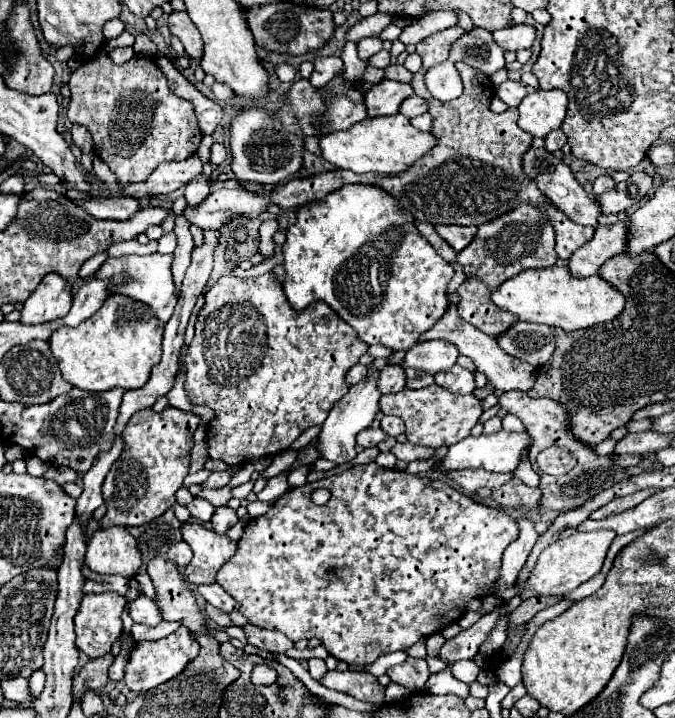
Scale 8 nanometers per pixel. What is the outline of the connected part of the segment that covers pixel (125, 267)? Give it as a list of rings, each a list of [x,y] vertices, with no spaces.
[[[149,254],[149,256],[121,256],[121,258],[107,258],[105,264],[99,268],[97,278],[111,278],[111,274],[127,274],[131,276],[129,282],[117,286],[117,292],[123,296],[131,296],[139,302],[147,302],[157,318],[161,322],[167,322],[173,314],[173,308],[177,304],[175,298],[175,284],[173,284],[173,276],[171,276],[171,262],[173,262],[173,254]]]

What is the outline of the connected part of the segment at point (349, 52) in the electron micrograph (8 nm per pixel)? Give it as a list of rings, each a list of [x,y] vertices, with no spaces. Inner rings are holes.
[[[346,42],[345,50],[343,50],[343,56],[341,58],[343,58],[344,79],[346,82],[353,84],[357,80],[362,79],[367,64],[363,60],[359,60],[357,46],[353,42]]]

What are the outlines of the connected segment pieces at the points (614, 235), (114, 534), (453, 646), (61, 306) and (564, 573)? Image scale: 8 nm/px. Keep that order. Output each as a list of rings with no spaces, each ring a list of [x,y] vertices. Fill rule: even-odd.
[[[627,220],[611,226],[597,226],[593,240],[583,244],[569,260],[569,270],[573,276],[593,276],[607,258],[627,250],[629,230],[625,224]]]
[[[99,528],[87,542],[85,564],[97,574],[121,574],[131,578],[141,566],[141,554],[135,538],[125,528]]]
[[[515,596],[513,600],[507,602],[507,606],[499,606],[495,608],[493,612],[481,616],[481,620],[477,624],[473,624],[469,630],[457,634],[455,638],[447,640],[441,650],[439,650],[439,658],[447,664],[453,664],[457,660],[469,660],[473,658],[477,652],[479,652],[479,646],[481,642],[489,636],[489,632],[493,630],[497,618],[503,614],[503,612],[513,612],[513,608],[517,608],[517,604],[521,604],[521,596]]]
[[[57,272],[47,274],[29,300],[23,304],[21,322],[41,324],[65,316],[71,308],[73,286]]]
[[[593,530],[593,532],[575,532],[573,536],[555,542],[549,546],[537,560],[535,570],[531,572],[531,578],[525,582],[529,590],[535,590],[537,594],[553,596],[553,594],[569,594],[579,584],[593,578],[605,560],[605,554],[617,534],[613,530]]]

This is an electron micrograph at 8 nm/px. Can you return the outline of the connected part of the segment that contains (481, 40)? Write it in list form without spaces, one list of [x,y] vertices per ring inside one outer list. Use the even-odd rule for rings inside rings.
[[[475,28],[453,46],[453,54],[449,56],[453,62],[463,60],[469,62],[469,66],[483,70],[485,74],[493,74],[501,68],[505,68],[505,58],[503,58],[503,48],[497,46],[493,40],[493,34],[489,30]]]

